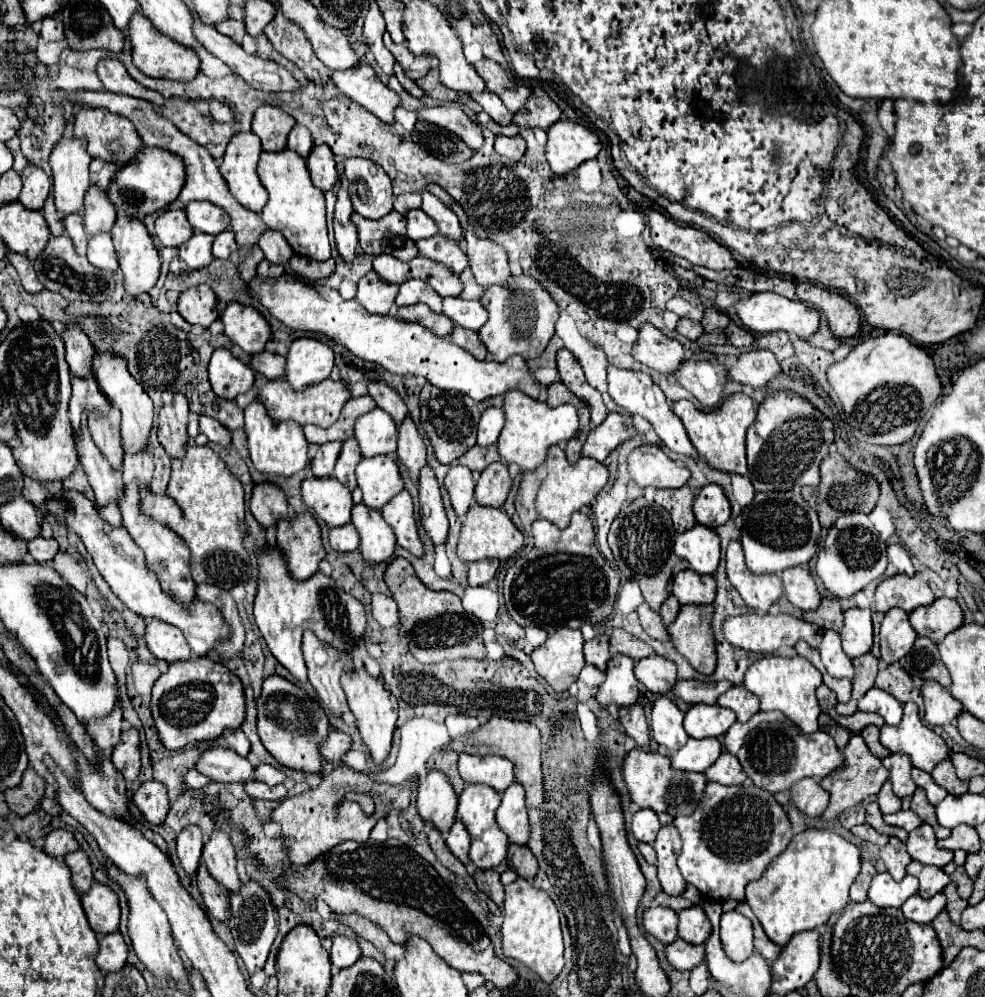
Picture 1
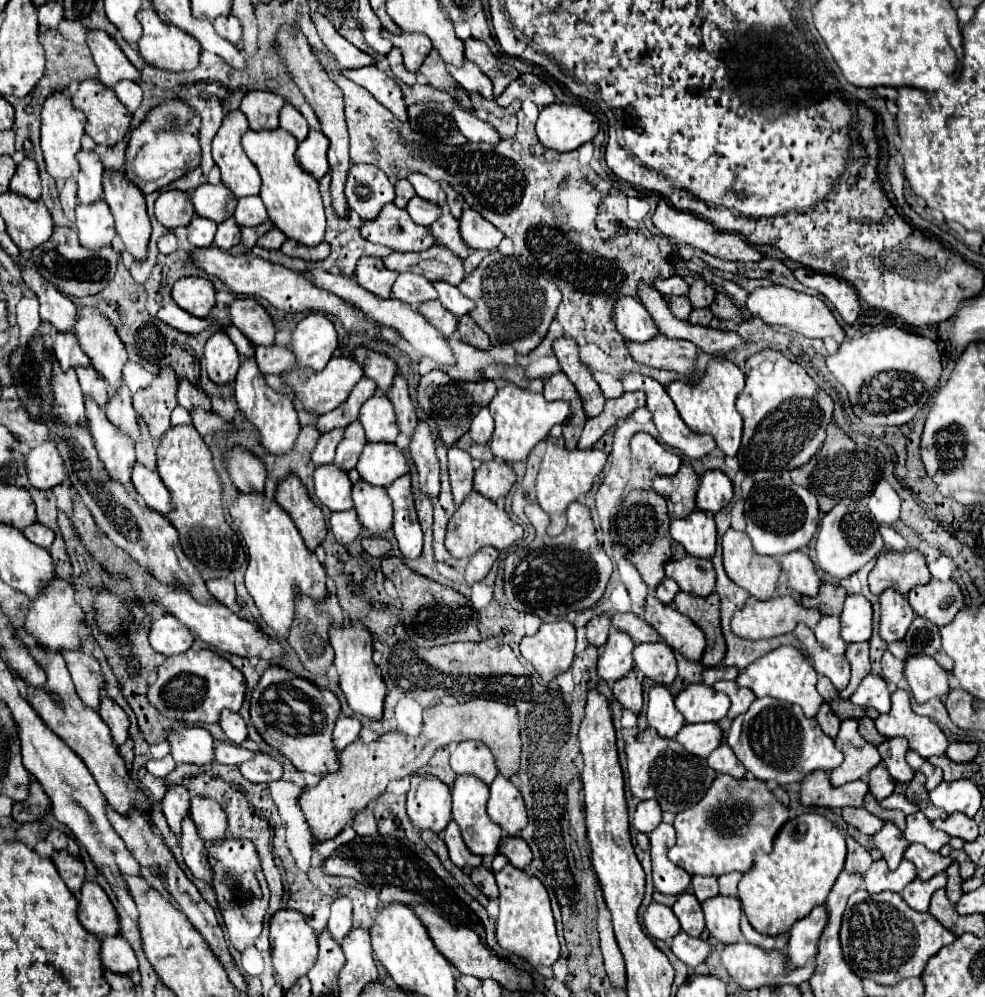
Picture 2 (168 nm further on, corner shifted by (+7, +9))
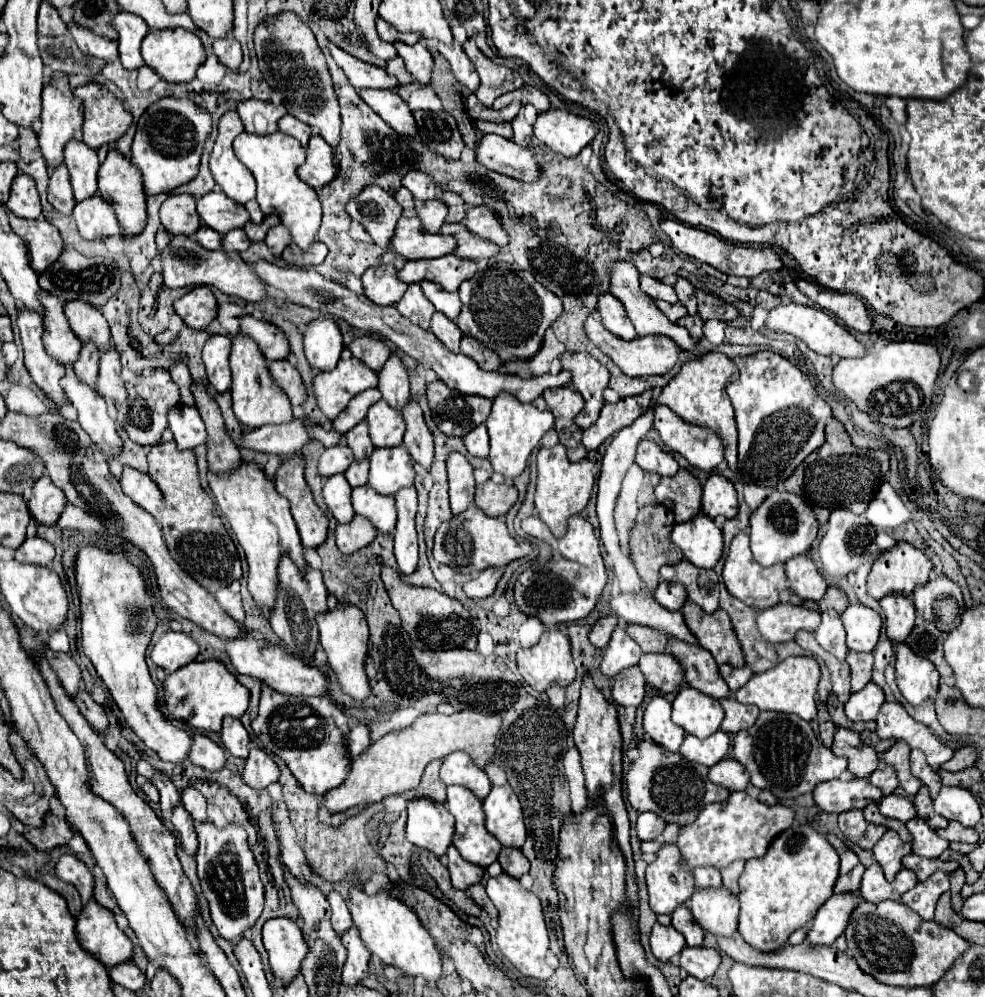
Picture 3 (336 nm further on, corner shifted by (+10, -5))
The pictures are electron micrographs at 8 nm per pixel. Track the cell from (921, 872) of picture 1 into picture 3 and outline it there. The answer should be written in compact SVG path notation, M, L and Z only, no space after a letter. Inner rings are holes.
M908 854L908 856L904 856L904 858L902 858L902 864L904 864L904 868L914 870L914 874L918 876L918 880L926 880L926 878L932 876L936 870L942 870L942 872L950 874L950 872L954 872L954 870L958 868L958 864L956 864L954 860L948 860L948 862L944 862L944 860L940 860L940 858L930 860L930 858L922 858L922 856L918 856L918 854Z

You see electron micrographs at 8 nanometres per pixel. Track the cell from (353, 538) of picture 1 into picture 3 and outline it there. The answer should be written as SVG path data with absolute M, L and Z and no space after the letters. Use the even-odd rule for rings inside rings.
M354 516L348 524L336 526L336 544L342 554L354 554L376 538L376 528L364 516Z

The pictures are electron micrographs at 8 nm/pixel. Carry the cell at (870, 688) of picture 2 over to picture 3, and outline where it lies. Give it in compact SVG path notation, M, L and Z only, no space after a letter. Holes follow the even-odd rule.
M868 682L860 692L854 692L846 702L846 716L850 720L876 720L880 706L884 704L884 692L874 682Z

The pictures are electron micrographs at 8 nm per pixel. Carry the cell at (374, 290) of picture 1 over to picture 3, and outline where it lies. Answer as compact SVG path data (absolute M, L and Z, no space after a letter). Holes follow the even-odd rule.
M390 264L368 268L362 276L362 282L364 282L364 294L374 304L382 304L382 306L390 306L398 302L408 288L406 282L398 280L398 270Z

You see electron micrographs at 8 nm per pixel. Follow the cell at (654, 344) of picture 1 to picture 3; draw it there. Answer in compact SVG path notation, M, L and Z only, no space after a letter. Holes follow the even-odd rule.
M600 294L598 296L598 306L596 310L600 312L602 316L602 324L612 332L616 334L618 338L624 338L624 340L634 340L638 334L634 330L634 326L630 324L630 318L626 316L626 310L622 308L622 302L618 298L614 298L612 294Z

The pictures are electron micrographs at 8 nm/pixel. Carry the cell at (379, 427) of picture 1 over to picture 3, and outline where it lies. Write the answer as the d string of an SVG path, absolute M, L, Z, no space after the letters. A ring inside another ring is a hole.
M384 400L376 402L366 416L370 426L370 438L376 448L392 448L402 446L404 438L404 416L396 408L390 408Z

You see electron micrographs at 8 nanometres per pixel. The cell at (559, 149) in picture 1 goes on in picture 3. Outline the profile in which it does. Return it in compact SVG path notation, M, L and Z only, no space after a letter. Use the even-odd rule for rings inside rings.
M550 108L540 112L534 124L534 134L540 142L562 156L576 156L596 136L596 124L568 110Z

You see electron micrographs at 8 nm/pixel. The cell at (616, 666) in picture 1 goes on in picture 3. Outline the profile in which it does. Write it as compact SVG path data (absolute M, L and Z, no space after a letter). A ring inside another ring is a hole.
M620 622L616 630L612 632L612 640L606 646L604 660L602 660L602 672L608 678L614 678L622 668L630 668L638 664L638 658L642 656L642 650L630 636L626 636L626 622Z

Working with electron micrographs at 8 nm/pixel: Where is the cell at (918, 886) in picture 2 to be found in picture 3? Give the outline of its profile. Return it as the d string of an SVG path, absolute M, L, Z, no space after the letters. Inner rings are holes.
M934 872L928 880L918 882L912 890L904 892L902 894L902 902L906 906L910 906L912 910L916 910L924 920L932 920L934 918L936 902L940 898L940 894L946 892L948 888L950 888L948 874Z

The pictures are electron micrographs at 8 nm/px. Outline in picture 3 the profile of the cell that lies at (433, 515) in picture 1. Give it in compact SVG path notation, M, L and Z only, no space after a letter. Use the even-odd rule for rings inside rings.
M410 398L406 408L402 408L404 420L406 420L406 434L404 434L404 446L408 448L414 462L422 464L430 470L432 456L434 456L434 444L432 444L432 432L428 430L424 422L424 414L420 404Z

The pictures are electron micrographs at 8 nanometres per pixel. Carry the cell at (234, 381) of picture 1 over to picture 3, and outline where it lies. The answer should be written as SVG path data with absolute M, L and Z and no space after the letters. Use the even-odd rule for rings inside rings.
M210 336L202 350L202 360L206 364L206 376L210 386L216 392L230 390L230 366L228 366L228 354L230 354L230 338L228 336Z

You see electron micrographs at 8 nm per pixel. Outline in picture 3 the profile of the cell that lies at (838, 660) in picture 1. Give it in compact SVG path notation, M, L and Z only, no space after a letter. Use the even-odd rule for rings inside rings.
M832 608L822 612L822 624L814 634L816 634L818 644L824 650L834 654L838 660L846 658L848 648L846 648L846 640L844 640L844 624L840 620L840 614L836 614Z

